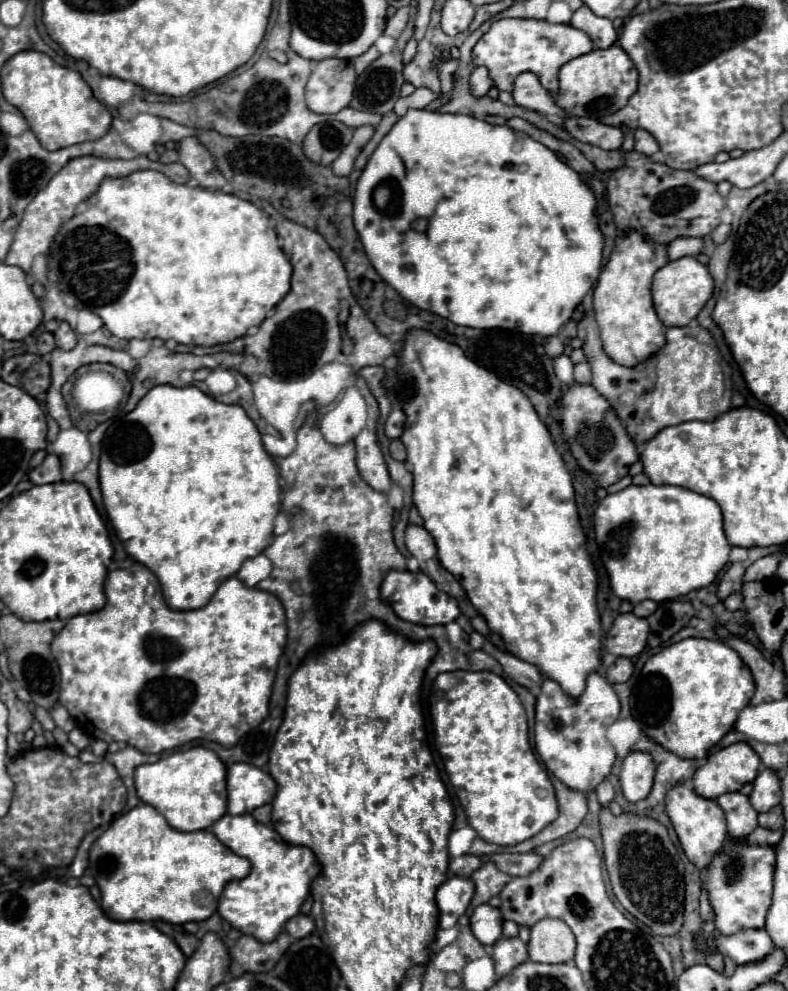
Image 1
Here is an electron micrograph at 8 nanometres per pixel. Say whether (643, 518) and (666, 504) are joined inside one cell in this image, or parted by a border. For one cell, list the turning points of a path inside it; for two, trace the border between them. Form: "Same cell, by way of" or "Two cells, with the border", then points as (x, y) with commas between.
Same cell, by way of (652, 515)

